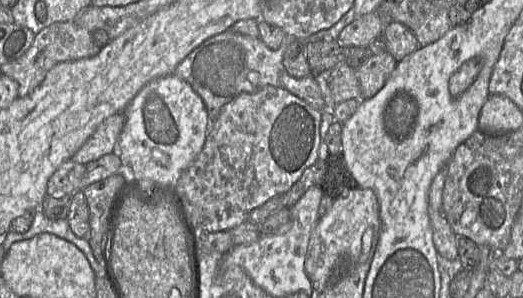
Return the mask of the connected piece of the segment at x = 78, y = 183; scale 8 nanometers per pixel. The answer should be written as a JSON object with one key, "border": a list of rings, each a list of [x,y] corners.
{"border":[[[67,160],[53,173],[47,183],[47,195],[72,196],[82,188],[82,179],[85,176],[84,164]]]}

